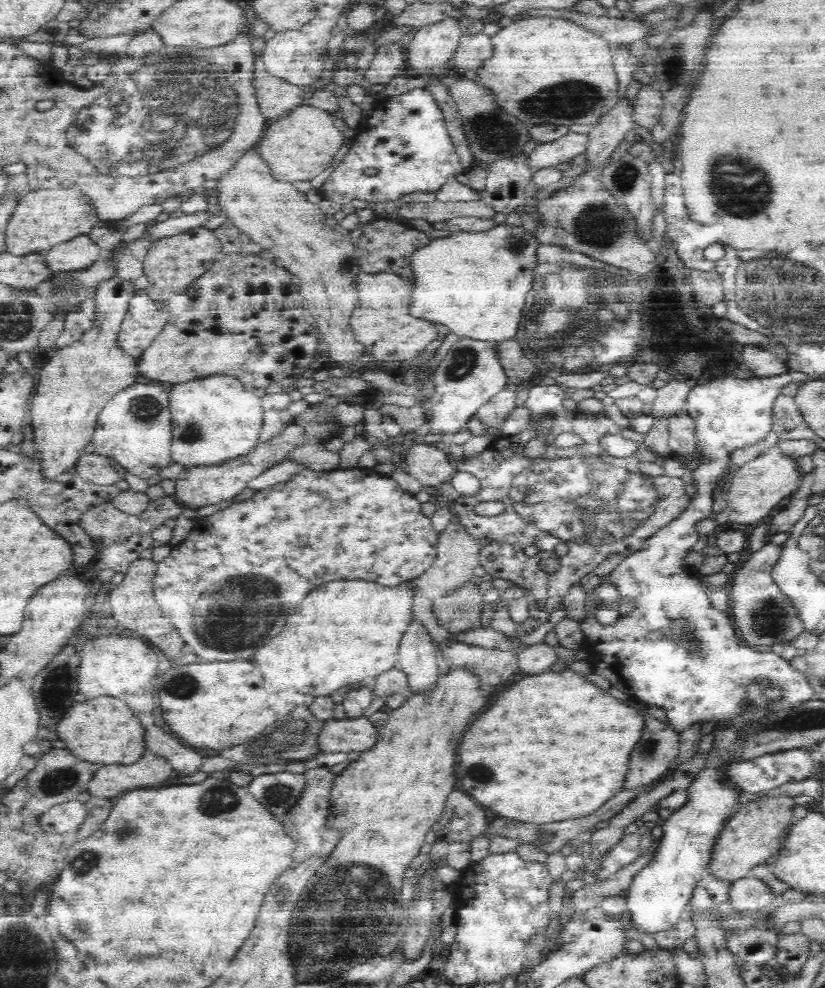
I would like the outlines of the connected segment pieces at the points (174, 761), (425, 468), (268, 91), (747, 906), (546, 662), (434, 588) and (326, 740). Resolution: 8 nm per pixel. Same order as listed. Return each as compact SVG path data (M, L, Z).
M156 724L144 726L144 746L150 752L156 752L168 760L177 774L195 772L202 762L202 754L192 748L186 748L173 734L168 734Z
M415 441L407 446L402 465L412 478L423 486L430 487L449 481L455 472L446 459L444 450L440 450L434 443L425 444L422 441Z
M262 56L253 60L253 90L258 99L260 110L268 118L267 122L288 114L294 107L302 105L305 98L300 85L274 76L268 71Z
M754 876L736 879L730 888L729 898L734 901L739 912L758 911L772 905L777 896L763 880Z
M544 641L525 646L517 654L517 657L519 669L526 674L544 672L560 660L558 653L556 653L556 647Z
M450 524L442 534L437 536L436 556L430 568L416 580L412 580L411 586L418 587L426 597L430 597L430 600L460 588L475 576L474 569L480 565L479 550L475 538L471 537L461 524Z
M366 717L327 718L314 743L315 755L366 751L376 744L377 728Z

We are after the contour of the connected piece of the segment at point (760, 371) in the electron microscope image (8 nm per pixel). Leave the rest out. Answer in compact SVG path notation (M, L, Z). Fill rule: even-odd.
M746 346L742 352L742 360L746 368L759 377L776 376L789 371L785 361L771 349L764 350L756 346Z

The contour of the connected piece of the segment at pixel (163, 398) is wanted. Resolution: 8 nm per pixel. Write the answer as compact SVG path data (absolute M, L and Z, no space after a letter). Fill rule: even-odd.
M160 381L134 383L114 396L100 412L94 432L94 453L105 456L140 478L150 478L171 461L172 419L168 404L169 385Z

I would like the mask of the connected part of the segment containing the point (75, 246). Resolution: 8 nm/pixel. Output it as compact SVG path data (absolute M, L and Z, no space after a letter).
M89 235L76 236L76 240L58 244L42 252L44 262L52 272L72 271L88 267L100 258L102 249L92 242Z

